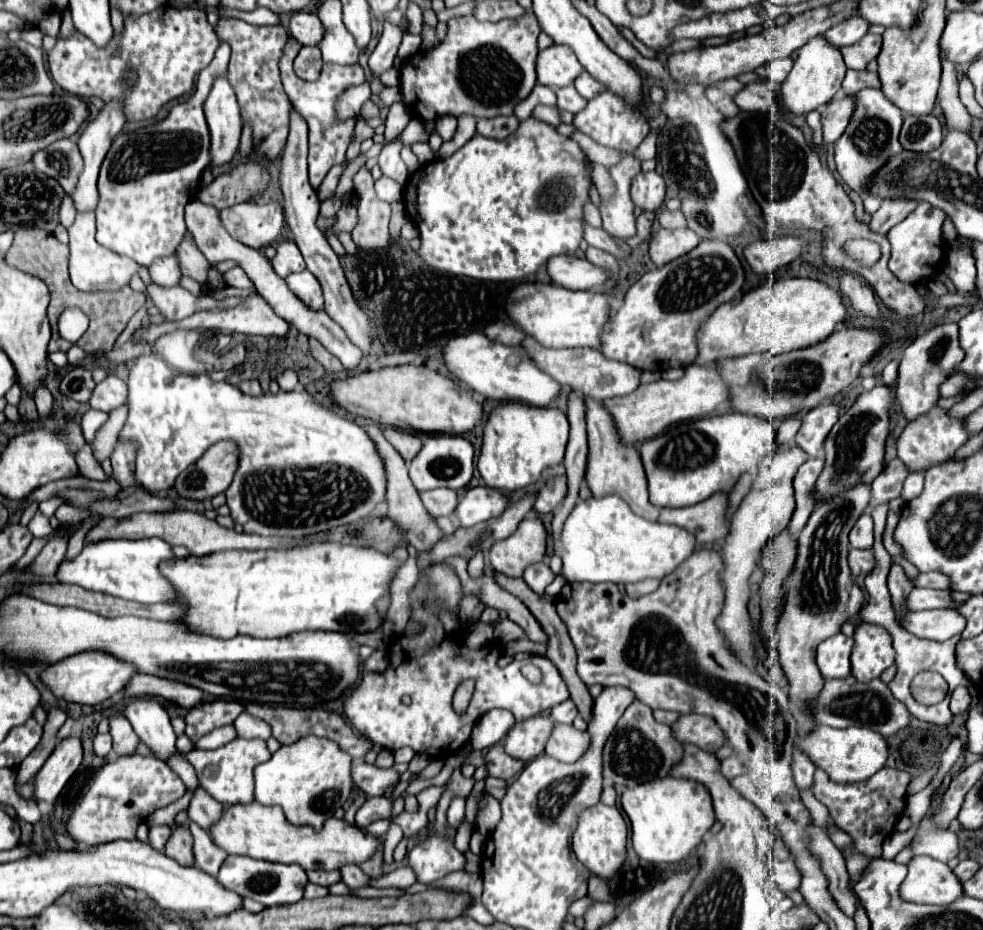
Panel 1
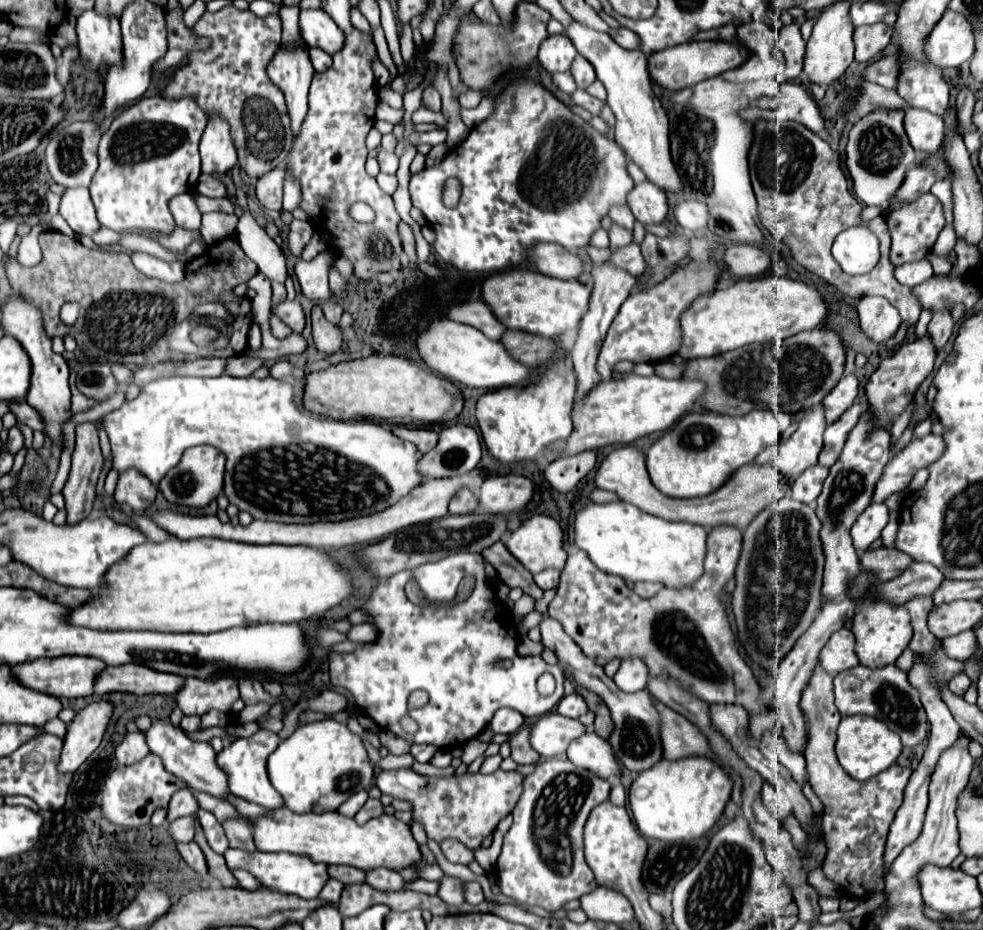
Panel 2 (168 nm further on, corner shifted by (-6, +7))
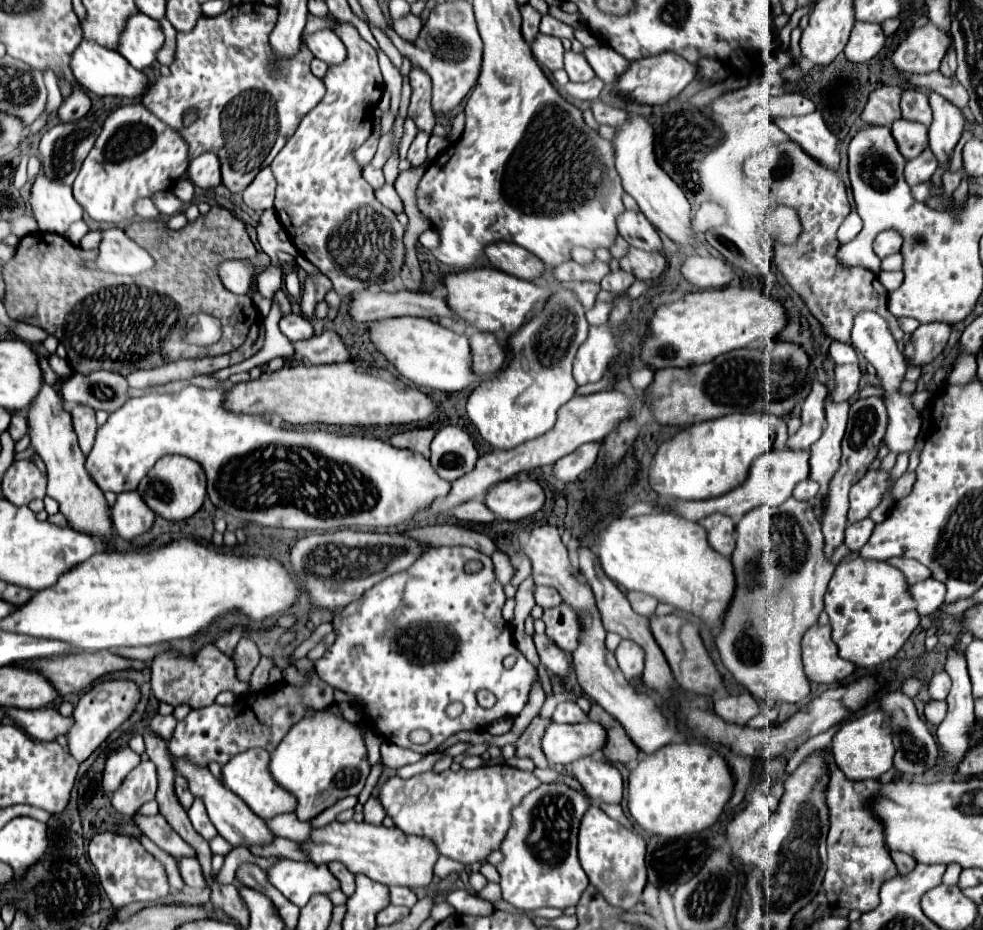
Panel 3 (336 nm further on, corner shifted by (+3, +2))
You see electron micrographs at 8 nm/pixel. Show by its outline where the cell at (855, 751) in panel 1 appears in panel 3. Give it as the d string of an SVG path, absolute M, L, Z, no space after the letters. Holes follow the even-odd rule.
M870 711L858 719L844 723L836 735L832 737L832 753L836 765L850 781L864 781L864 779L878 779L892 767L894 745L890 731L884 729L884 713Z

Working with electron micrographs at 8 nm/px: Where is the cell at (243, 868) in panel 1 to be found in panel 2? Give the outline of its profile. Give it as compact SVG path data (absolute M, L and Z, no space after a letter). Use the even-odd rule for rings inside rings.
M229 848L225 852L225 858L227 858L227 866L229 868L243 868L243 870L251 872L269 890L277 890L277 892L283 892L283 894L295 894L295 896L305 898L305 900L317 898L319 892L321 892L321 888L329 880L327 864L313 864L309 858L297 856L297 854L285 854L285 852L247 854L247 852Z

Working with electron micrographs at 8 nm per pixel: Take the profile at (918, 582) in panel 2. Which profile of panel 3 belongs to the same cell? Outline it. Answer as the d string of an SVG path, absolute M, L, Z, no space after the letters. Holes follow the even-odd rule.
M928 577L928 581L918 581L908 589L912 599L916 601L916 613L920 615L932 615L938 609L938 605L944 601L946 593L946 587L932 577Z

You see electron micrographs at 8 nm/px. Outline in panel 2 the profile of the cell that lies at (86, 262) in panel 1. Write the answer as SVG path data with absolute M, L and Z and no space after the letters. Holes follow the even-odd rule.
M65 188L65 192L61 194L59 214L81 236L91 236L99 228L87 188Z

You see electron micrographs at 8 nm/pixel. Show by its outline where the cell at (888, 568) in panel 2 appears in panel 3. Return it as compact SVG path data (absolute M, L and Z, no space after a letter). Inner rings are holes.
M894 557L894 559L888 559L888 565L900 569L902 575L904 575L904 579L910 581L910 585L912 585L912 583L918 583L918 581L922 581L922 579L926 579L926 577L930 577L930 569L924 567L922 563L918 563L916 559Z

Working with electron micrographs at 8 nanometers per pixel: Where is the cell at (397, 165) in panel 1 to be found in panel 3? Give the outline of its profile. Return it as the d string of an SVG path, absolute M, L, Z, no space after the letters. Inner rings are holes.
M366 167L362 174L364 179L372 185L373 189L378 189L385 183L382 169L372 169L372 167Z

